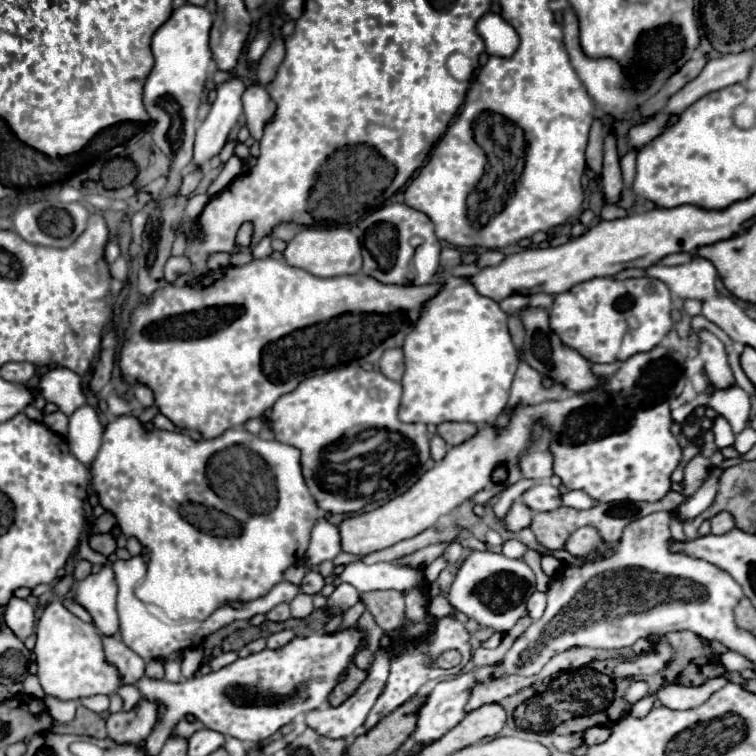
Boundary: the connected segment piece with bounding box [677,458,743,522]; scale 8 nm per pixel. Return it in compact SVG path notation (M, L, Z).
M741 458L726 459L720 468L713 468L711 474L707 476L705 484L703 484L687 502L683 502L683 504L677 508L677 520L679 520L679 522L685 522L685 520L691 520L691 518L695 518L695 516L699 516L701 512L705 512L705 510L713 504L713 500L715 500L715 496L717 496L717 484L719 484L721 472L723 472L726 467L728 468L739 464L742 461Z

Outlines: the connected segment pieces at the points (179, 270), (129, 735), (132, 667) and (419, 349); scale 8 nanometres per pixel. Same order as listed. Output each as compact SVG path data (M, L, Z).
M171 256L165 264L165 280L175 282L181 274L191 270L191 262L185 256Z
M141 698L137 706L133 706L129 712L121 710L111 714L107 718L107 736L119 744L143 742L157 722L157 708L159 702L149 702Z
M101 636L105 658L119 672L121 686L137 684L145 676L145 662L139 654L127 648L117 636Z
M441 274L437 282L443 286L441 292L423 306L423 316L415 330L407 336L405 352L405 376L403 376L403 398L399 408L401 422L473 422L477 426L491 424L505 410L513 374L519 358L507 330L507 314L491 298L479 296L471 282L463 276Z

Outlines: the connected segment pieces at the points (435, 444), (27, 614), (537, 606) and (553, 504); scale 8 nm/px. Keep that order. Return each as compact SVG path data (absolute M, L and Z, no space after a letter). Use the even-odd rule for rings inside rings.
M435 434L435 436L431 438L431 458L433 458L435 462L439 462L439 460L447 454L447 448L449 448L449 446L445 444L445 440L443 440L441 436Z
M13 596L5 610L5 622L19 638L25 640L35 628L35 608L27 600Z
M535 592L535 594L529 598L529 602L527 602L529 616L531 616L533 620L537 620L539 616L543 616L543 612L545 612L545 604L547 604L547 596L545 596L545 592Z
M537 484L523 494L523 502L535 512L551 512L563 506L561 492L551 484Z

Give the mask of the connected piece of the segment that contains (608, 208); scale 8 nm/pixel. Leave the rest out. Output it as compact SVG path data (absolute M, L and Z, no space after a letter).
M605 204L601 211L601 218L604 220L614 220L627 215L627 211L618 205Z

